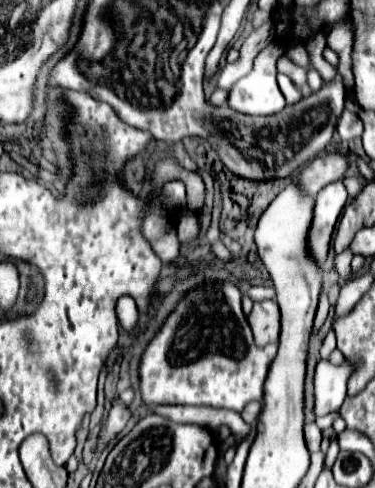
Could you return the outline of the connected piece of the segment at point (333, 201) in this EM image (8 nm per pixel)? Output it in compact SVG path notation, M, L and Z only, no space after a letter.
M341 181L329 183L317 197L315 197L315 211L313 221L307 235L307 249L311 259L323 267L327 253L329 253L329 241L335 229L335 223L339 219L339 213L343 211L347 203L347 189Z

